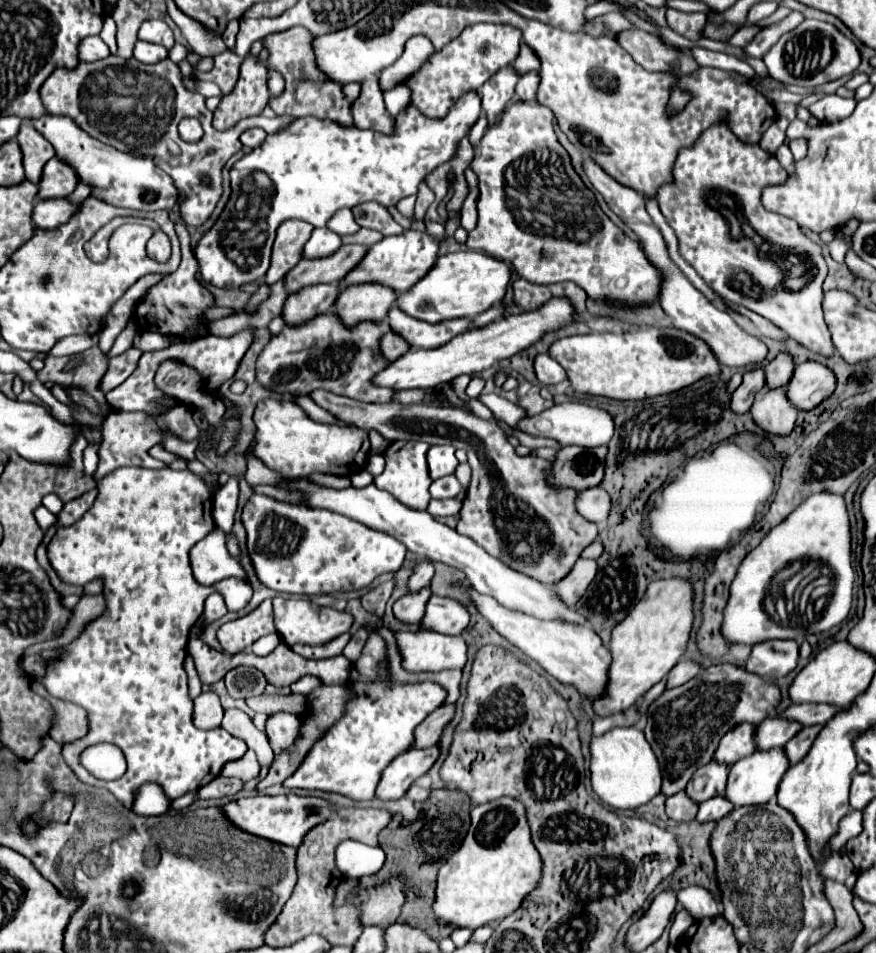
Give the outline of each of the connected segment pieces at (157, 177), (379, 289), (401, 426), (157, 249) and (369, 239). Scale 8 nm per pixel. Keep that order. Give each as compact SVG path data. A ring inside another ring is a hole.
M46 114L38 120L30 120L30 124L54 146L56 154L78 172L80 180L92 186L92 196L112 206L132 210L170 210L176 204L178 192L172 178L164 174L164 170L160 170L150 158L138 158L106 146L88 136L72 118L66 116Z
M356 284L340 292L336 300L336 312L346 326L354 326L360 320L382 322L386 320L396 298L398 292L384 284Z
M314 390L310 398L334 414L334 418L366 432L376 430L388 442L422 440L430 446L452 444L454 448L464 448L472 468L472 482L456 530L472 538L490 556L538 582L560 582L560 578L572 570L582 550L598 536L596 524L582 518L574 506L576 490L556 490L554 486L548 486L548 460L518 456L508 442L508 434L496 420L482 420L460 408L432 404L364 404L326 390ZM560 548L566 552L562 560L556 558Z
M158 226L154 230L154 236L150 238L150 242L146 246L146 252L156 262L168 262L170 260L170 240Z
M360 228L354 236L342 236L342 242L344 244L364 244L364 246L372 246L378 240L382 240L382 236L378 232L374 232L374 230L368 230L368 228Z

